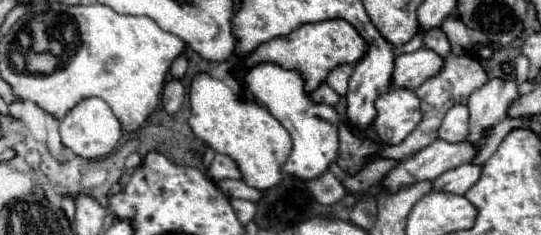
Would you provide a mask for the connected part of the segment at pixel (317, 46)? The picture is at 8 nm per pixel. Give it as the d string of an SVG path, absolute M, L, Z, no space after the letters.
M323 20L323 22L303 24L287 36L279 36L261 44L245 60L243 68L249 68L261 62L273 62L289 70L299 70L305 78L307 92L313 92L321 82L325 82L325 78L335 66L355 64L365 56L365 52L367 52L367 42L359 36L359 32L347 20Z

